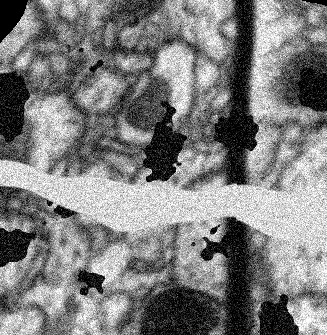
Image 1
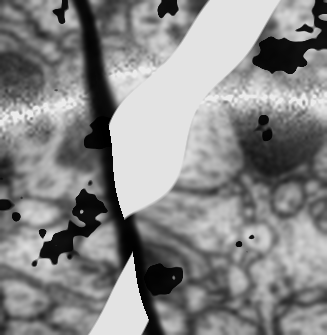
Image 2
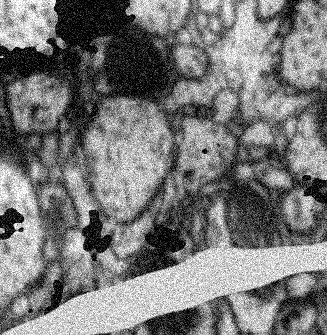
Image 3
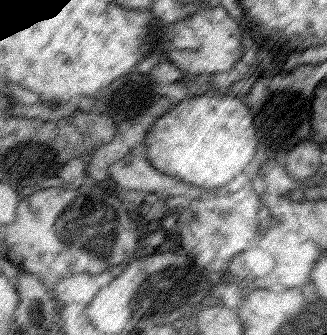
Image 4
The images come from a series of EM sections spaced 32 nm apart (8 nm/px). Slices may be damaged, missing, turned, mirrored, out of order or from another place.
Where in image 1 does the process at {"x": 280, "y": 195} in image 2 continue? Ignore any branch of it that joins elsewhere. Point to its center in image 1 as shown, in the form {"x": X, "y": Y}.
{"x": 115, "y": 311}

